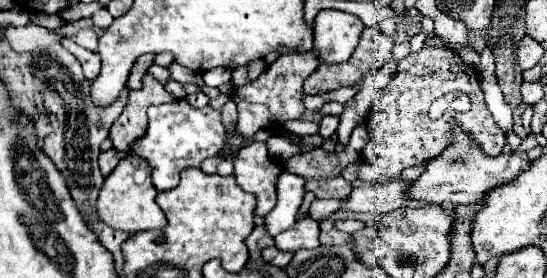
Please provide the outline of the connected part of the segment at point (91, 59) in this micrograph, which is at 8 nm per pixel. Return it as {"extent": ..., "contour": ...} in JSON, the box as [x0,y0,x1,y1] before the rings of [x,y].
{"extent":[59,37,101,81],"contour":[[[63,37],[63,39],[59,39],[59,41],[61,41],[61,45],[63,45],[65,49],[69,49],[69,51],[81,61],[85,79],[93,81],[93,79],[99,75],[99,69],[101,69],[101,59],[99,59],[99,55],[93,53],[93,51],[87,51],[87,49],[83,49],[83,47],[79,47],[75,41],[71,41],[71,39],[67,39],[67,37]]]}

